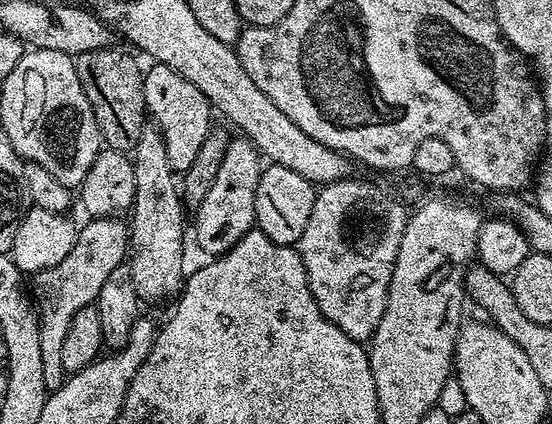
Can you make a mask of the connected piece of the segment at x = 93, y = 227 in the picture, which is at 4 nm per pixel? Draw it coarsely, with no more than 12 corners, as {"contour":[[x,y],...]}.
{"contour":[[91,217],[53,269],[36,271],[41,377],[65,378],[69,321],[129,255],[122,218]]}

